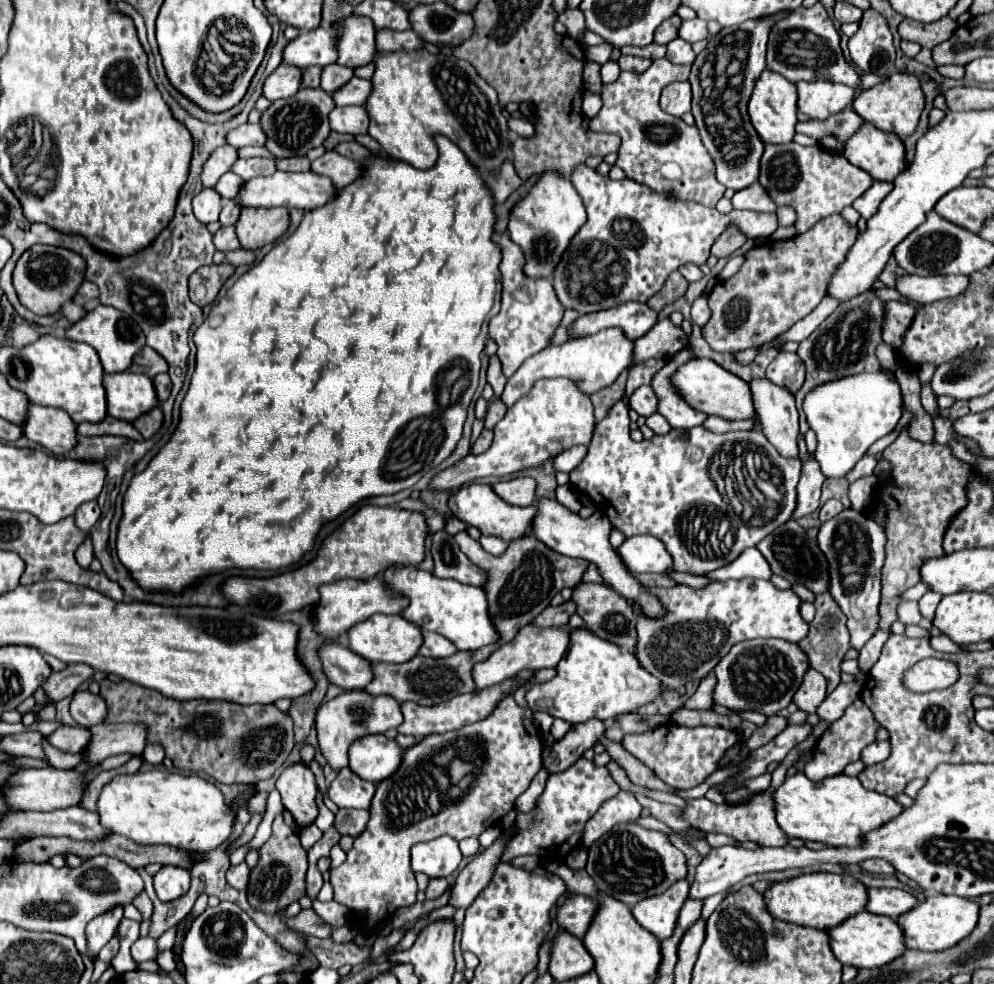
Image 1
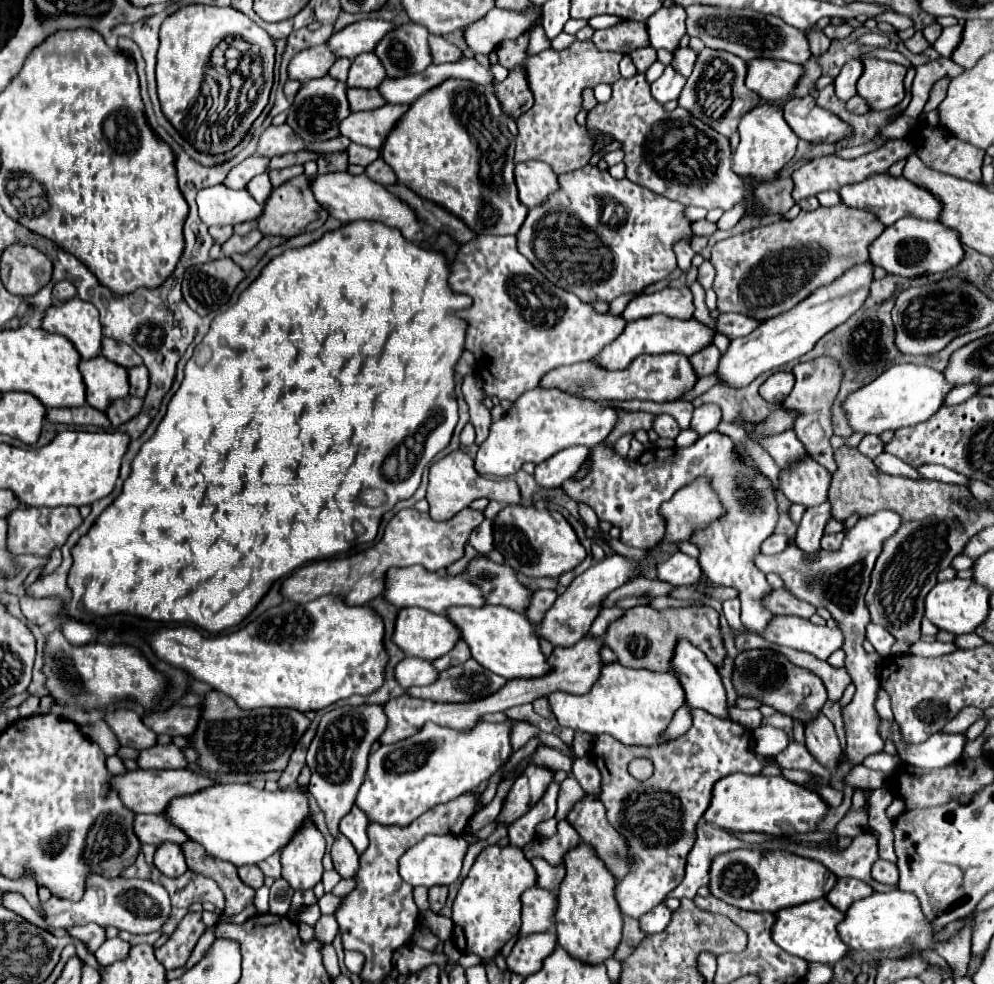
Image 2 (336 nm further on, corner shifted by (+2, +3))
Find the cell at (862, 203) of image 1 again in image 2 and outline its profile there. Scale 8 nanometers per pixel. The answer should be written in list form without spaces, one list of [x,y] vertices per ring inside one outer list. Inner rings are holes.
[[[888,173],[868,177],[864,181],[860,181],[860,183],[854,183],[854,185],[846,185],[846,187],[842,187],[838,191],[838,195],[840,195],[842,203],[874,213],[886,227],[896,223],[902,217],[908,217],[908,215],[934,221],[934,219],[938,219],[938,215],[942,211],[942,203],[938,203],[938,199],[934,195],[930,195],[926,189],[910,183],[904,177],[898,177],[898,179],[890,177]]]

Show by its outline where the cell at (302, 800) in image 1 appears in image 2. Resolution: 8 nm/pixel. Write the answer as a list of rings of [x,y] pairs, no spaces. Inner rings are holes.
[[[306,823],[282,849],[282,877],[294,891],[314,889],[322,879],[326,841],[314,823]]]

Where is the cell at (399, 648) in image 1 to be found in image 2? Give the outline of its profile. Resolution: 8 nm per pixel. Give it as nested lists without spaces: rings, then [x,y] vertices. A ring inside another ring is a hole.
[[[400,609],[398,619],[396,619],[396,633],[394,633],[394,643],[406,653],[422,659],[440,659],[446,655],[454,645],[460,641],[460,631],[450,623],[446,615],[436,615],[426,609]]]

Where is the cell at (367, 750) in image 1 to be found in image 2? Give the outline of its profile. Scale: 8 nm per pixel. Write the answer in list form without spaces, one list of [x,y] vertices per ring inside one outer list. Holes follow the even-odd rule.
[[[512,721],[476,723],[470,731],[454,731],[426,723],[416,735],[394,745],[380,745],[368,759],[366,777],[356,797],[356,805],[372,823],[406,827],[428,809],[452,801],[462,793],[488,781],[508,763],[514,749],[510,743]]]

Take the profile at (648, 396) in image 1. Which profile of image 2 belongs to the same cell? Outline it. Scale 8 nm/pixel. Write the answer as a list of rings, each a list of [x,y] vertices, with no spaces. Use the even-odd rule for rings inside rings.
[[[658,415],[656,421],[654,421],[654,431],[656,431],[660,437],[676,439],[678,433],[680,433],[680,427],[678,427],[678,423],[676,423],[674,417],[670,417],[670,415]]]

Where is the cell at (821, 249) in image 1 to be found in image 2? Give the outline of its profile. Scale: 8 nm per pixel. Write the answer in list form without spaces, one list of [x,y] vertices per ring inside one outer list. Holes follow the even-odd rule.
[[[838,203],[810,213],[802,211],[792,221],[784,219],[718,241],[710,257],[716,269],[714,291],[718,295],[718,311],[742,313],[754,319],[780,315],[812,295],[814,289],[844,275],[852,265],[866,261],[870,243],[884,229],[874,213]]]

